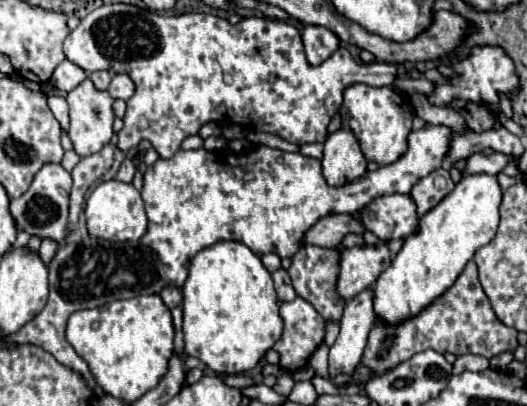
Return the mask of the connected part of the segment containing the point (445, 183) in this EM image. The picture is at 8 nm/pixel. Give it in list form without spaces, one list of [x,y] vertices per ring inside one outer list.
[[[438,168],[434,172],[430,172],[426,178],[422,178],[410,192],[410,196],[414,198],[416,206],[418,206],[418,216],[424,216],[428,210],[432,210],[438,202],[442,202],[442,198],[446,194],[450,194],[450,190],[454,190],[454,182],[450,178],[448,168]]]

